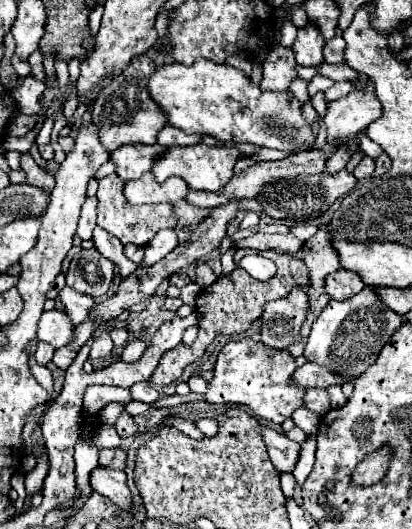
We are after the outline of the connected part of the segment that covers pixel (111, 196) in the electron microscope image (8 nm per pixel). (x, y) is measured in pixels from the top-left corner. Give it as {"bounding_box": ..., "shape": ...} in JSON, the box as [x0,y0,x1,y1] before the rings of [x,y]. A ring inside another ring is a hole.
{"bounding_box":[97,175,175,245],"shape":[[[107,175],[99,181],[99,191],[97,191],[99,207],[97,207],[97,225],[111,235],[115,235],[121,243],[135,243],[135,245],[147,245],[155,233],[161,229],[173,227],[175,217],[171,213],[173,205],[129,205],[123,197],[123,181],[117,175]]]}

